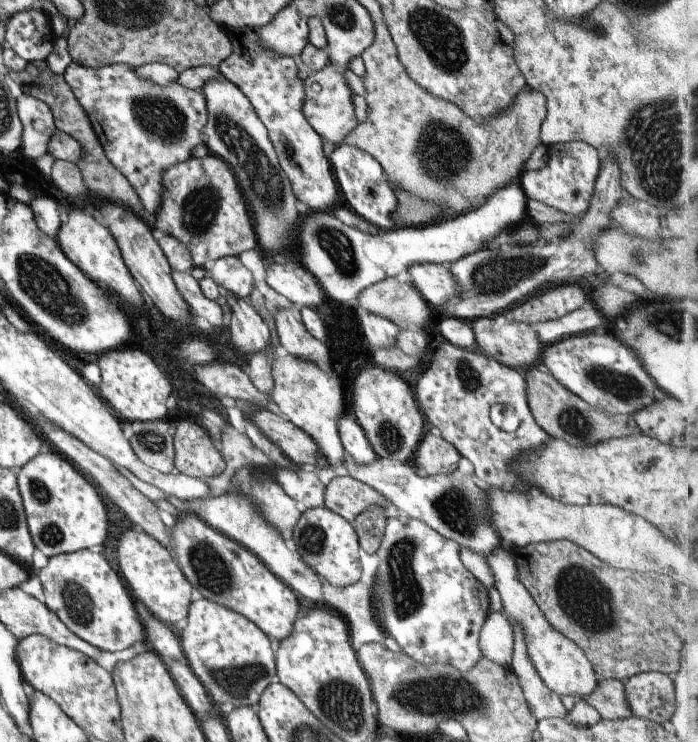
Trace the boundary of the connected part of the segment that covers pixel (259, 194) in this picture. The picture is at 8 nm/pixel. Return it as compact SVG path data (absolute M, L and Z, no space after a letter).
M149 63L134 70L137 76L158 86L168 86L170 82L177 81L182 87L202 90L207 103L203 143L209 149L209 154L224 160L236 176L248 214L251 212L258 246L266 252L265 256L274 258L274 262L278 262L280 257L293 257L294 250L298 248L300 218L308 216L308 206L304 206L294 196L291 183L280 167L266 126L238 86L227 80L218 68L208 65L188 68L180 73L163 63Z

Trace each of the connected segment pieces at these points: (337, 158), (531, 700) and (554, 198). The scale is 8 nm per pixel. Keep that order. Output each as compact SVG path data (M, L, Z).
M345 143L337 146L336 150L330 154L329 161L332 164L334 174L336 174L336 182L347 199L348 208L379 229L391 230L396 228L392 214L398 208L398 200L396 200L396 194L390 187L388 176L385 175L380 164L364 150Z
M513 621L512 628L514 645L510 669L515 673L530 711L534 714L536 721L550 718L564 720L568 710L562 705L560 696L546 688L546 684L540 679L532 660L528 658L524 632Z
M567 141L545 146L548 153L546 166L536 172L524 172L519 186L525 197L534 199L548 208L564 214L564 218L578 220L589 208L594 184L600 172L600 151L583 141Z

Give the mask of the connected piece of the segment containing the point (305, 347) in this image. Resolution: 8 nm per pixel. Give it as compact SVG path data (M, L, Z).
M278 306L274 308L273 318L280 337L281 352L314 362L324 372L332 370L327 347L310 335L302 323L300 311Z

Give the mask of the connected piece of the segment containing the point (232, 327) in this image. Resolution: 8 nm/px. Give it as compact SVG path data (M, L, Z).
M230 292L226 296L232 309L228 327L232 342L238 351L248 354L249 359L253 351L262 350L270 344L269 326L246 300Z

